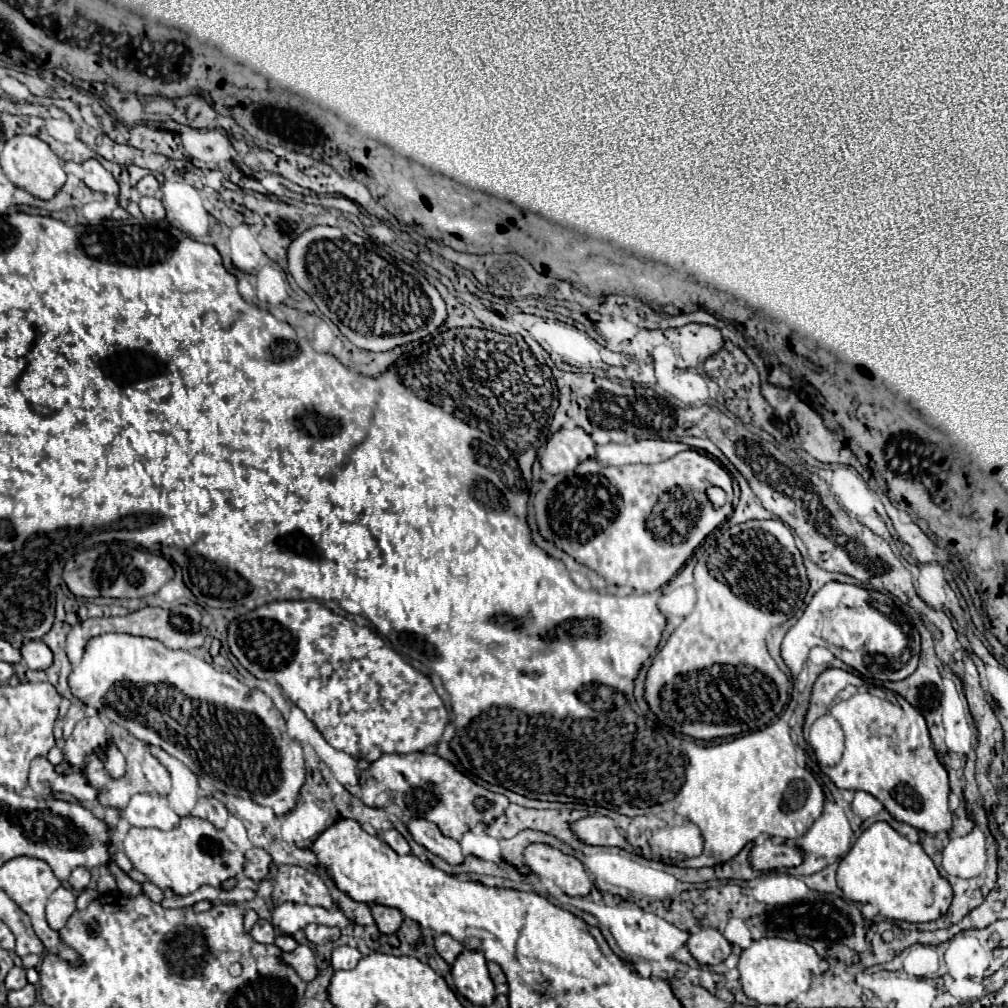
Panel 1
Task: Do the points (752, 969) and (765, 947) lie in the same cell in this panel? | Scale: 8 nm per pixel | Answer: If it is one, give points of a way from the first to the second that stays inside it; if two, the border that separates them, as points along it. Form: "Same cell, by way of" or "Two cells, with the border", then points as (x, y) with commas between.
Same cell, by way of (751, 969)

